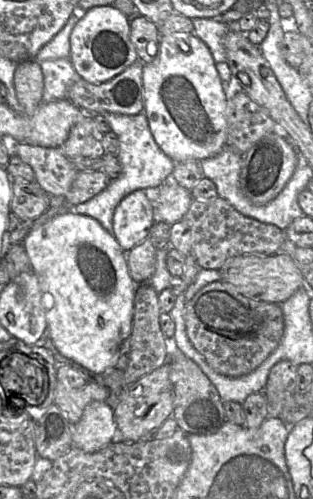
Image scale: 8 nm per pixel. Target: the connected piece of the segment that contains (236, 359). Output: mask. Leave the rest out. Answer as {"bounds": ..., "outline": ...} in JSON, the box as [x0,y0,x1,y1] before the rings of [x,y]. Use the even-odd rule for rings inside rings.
{"bounds":[185,280,284,377],"outline":[[[222,280],[206,285],[191,300],[186,302],[185,324],[187,336],[195,349],[204,356],[206,362],[214,371],[228,377],[243,376],[255,370],[278,347],[284,334],[284,317],[280,304],[248,298],[240,293],[234,285]]]}

